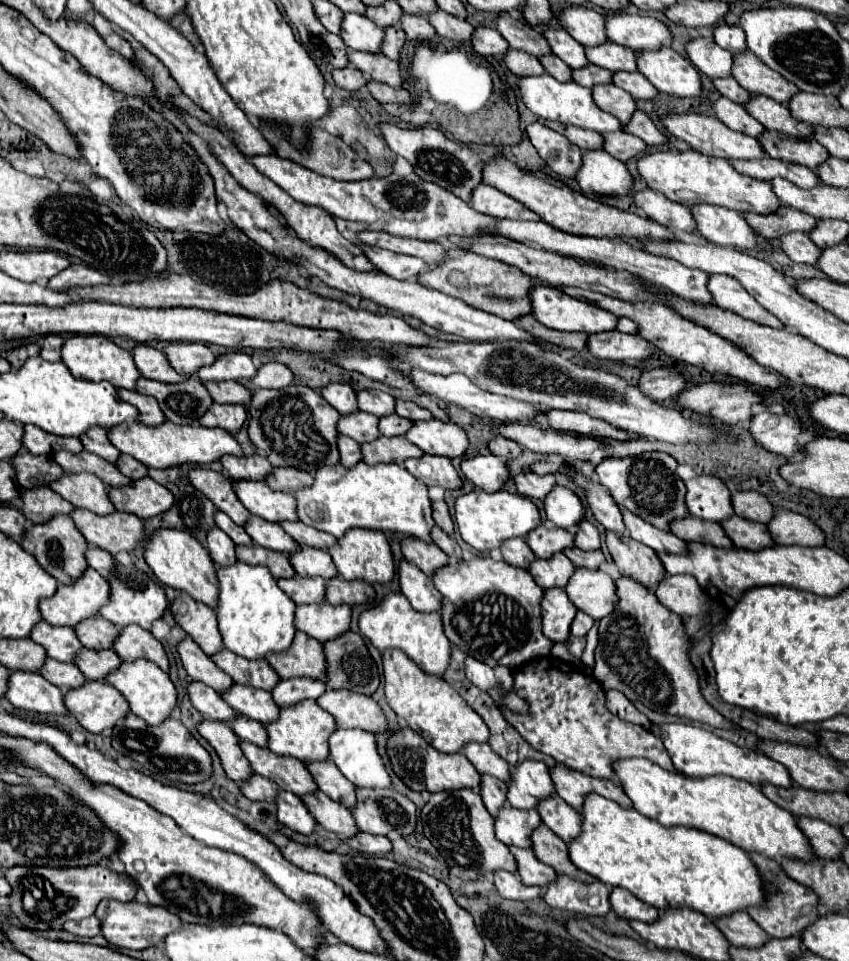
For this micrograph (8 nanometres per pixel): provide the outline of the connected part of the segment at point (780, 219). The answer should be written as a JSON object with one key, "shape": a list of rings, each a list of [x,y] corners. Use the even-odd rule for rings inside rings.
{"shape":[[[781,204],[777,212],[771,212],[767,216],[763,214],[755,214],[755,212],[745,212],[743,218],[747,220],[747,224],[753,228],[753,232],[757,236],[763,236],[767,240],[775,240],[779,236],[783,236],[785,232],[809,232],[817,220],[813,220],[813,216],[793,210],[791,206]]]}

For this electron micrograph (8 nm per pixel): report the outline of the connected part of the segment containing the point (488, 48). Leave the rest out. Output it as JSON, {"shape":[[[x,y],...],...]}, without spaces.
{"shape":[[[477,26],[473,30],[471,46],[481,56],[503,56],[505,50],[509,50],[509,44],[501,38],[501,34],[495,28]]]}

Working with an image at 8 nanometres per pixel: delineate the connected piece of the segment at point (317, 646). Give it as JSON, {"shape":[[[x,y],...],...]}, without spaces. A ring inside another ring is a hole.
{"shape":[[[299,630],[295,634],[293,646],[289,646],[285,654],[269,654],[265,660],[281,678],[305,676],[323,680],[325,676],[325,654],[321,642],[307,638],[307,634],[301,634]]]}

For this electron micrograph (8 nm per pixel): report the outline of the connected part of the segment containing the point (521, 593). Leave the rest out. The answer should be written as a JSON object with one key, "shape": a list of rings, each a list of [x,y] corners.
{"shape":[[[489,556],[459,560],[433,572],[433,584],[441,592],[441,620],[445,636],[463,654],[487,666],[521,668],[527,662],[547,656],[549,640],[541,632],[543,590],[523,568],[495,562]]]}

